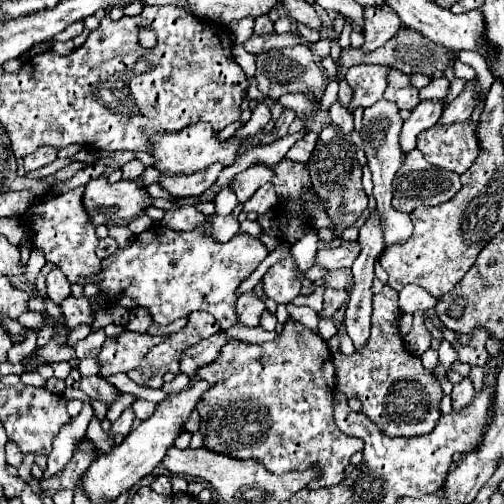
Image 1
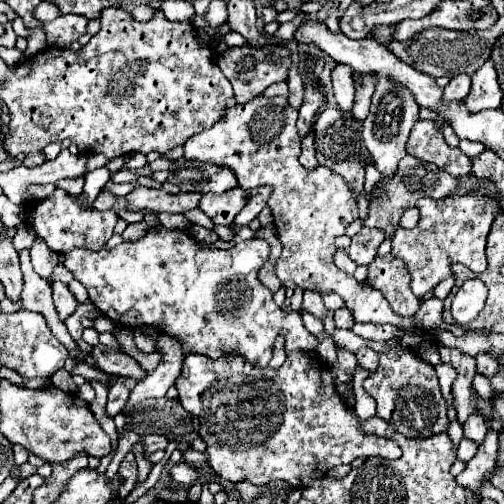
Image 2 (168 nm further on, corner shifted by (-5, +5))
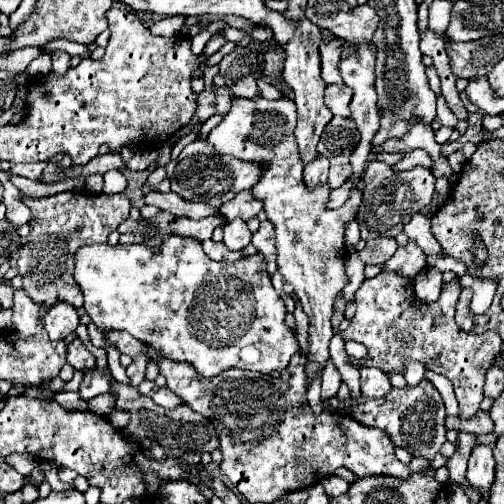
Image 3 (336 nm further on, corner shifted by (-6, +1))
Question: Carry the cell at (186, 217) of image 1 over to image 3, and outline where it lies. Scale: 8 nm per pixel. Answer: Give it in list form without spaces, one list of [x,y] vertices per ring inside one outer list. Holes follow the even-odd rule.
[[[233,220],[233,222],[229,222],[225,228],[225,238],[223,238],[223,242],[225,242],[225,246],[229,248],[229,250],[243,250],[245,246],[249,246],[251,244],[251,230],[247,228],[247,224],[243,222],[243,220]]]

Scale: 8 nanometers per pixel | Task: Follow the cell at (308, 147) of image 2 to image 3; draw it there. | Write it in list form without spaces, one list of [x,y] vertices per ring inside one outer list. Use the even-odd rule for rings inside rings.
[[[317,158],[315,162],[307,164],[305,166],[305,172],[303,172],[303,182],[309,186],[309,188],[315,188],[319,184],[327,184],[327,172],[329,172],[329,160],[327,158]]]

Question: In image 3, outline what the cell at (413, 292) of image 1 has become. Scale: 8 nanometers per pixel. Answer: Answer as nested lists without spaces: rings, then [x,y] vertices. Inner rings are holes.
[[[465,274],[459,278],[463,284],[461,286],[469,286],[473,290],[473,300],[471,300],[471,312],[473,314],[485,314],[491,306],[491,300],[495,296],[497,290],[497,282],[495,280],[485,280],[485,278],[477,278],[471,274]]]

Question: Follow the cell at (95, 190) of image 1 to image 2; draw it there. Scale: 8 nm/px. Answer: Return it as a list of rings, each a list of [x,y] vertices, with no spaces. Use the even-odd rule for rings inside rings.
[[[146,186],[134,188],[126,196],[126,204],[130,210],[140,212],[188,212],[198,206],[200,202],[198,192],[180,192],[180,194],[166,194],[164,190],[154,190]]]

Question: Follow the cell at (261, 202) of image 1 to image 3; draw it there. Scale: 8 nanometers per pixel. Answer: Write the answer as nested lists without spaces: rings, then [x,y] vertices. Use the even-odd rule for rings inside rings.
[[[243,192],[243,194],[237,194],[235,198],[223,202],[219,206],[219,212],[231,222],[235,218],[241,218],[241,220],[251,220],[255,218],[259,212],[263,210],[263,202],[257,200],[251,192]]]

